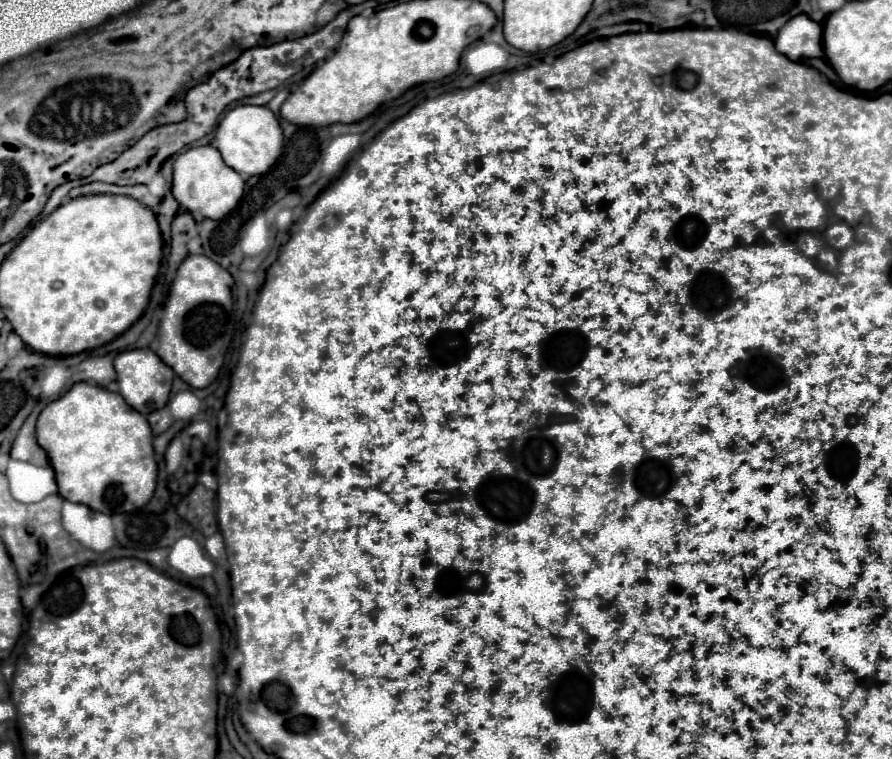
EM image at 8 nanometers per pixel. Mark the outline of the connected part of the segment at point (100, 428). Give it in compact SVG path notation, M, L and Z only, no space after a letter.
M76 383L64 397L44 407L36 423L36 437L56 471L58 493L72 503L84 503L94 511L110 515L140 509L154 495L158 465L154 461L152 429L144 415L124 403L120 393L110 393L94 383Z

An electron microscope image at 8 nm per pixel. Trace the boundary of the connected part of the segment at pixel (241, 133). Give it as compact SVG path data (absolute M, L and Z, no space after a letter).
M238 105L230 109L220 121L214 137L214 145L222 153L224 163L246 177L266 173L272 167L272 163L280 157L282 143L282 127L276 115L266 105Z

